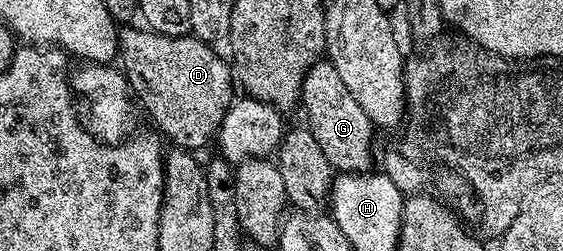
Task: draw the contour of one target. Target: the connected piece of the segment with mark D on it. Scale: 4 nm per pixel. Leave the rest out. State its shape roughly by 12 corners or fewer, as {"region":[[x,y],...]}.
{"region":[[128,24],[118,62],[173,147],[200,152],[234,101],[201,38]]}

